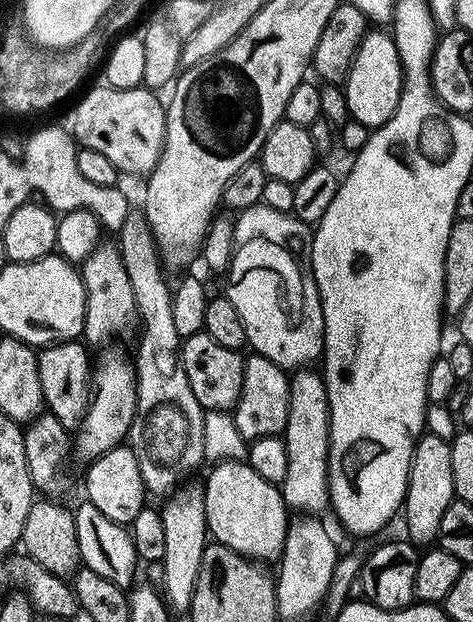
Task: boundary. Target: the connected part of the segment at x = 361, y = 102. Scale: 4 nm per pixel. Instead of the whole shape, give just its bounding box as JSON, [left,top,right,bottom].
[344,30,403,130]

